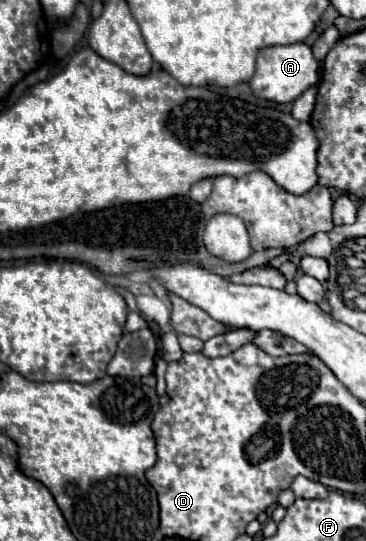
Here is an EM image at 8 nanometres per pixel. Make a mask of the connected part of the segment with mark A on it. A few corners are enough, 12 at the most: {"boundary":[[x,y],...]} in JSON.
{"boundary":[[307,44],[257,54],[249,88],[287,104],[319,80]]}

